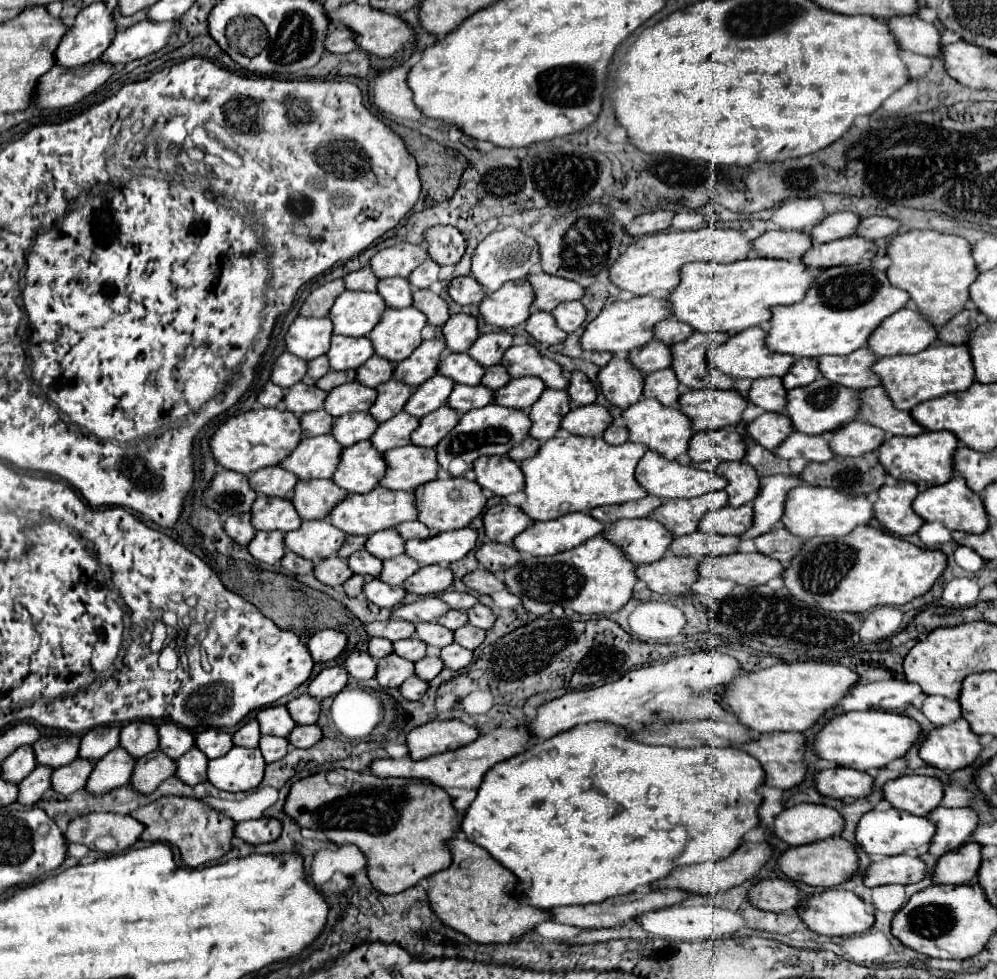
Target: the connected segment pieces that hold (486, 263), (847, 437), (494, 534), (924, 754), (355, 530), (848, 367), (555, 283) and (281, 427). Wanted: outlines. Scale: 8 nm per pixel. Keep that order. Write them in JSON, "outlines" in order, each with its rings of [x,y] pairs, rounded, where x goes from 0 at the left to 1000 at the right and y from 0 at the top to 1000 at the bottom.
{"outlines":[[[[509,231],[503,235],[492,237],[476,255],[474,259],[474,270],[472,270],[472,278],[478,284],[478,288],[488,296],[488,298],[496,298],[498,294],[503,294],[507,288],[513,286],[521,286],[527,284],[533,276],[533,272],[541,270],[541,249],[525,239],[521,233],[517,231]]],[[[862,429],[838,439],[838,443],[831,445],[834,460],[838,460],[840,466],[866,466],[870,462],[880,462],[888,449],[888,439]]],[[[501,515],[486,523],[484,535],[486,535],[486,547],[490,552],[513,558],[515,550],[525,541],[529,541],[535,535],[535,531],[525,521],[521,521],[521,517]]],[[[962,733],[954,740],[936,744],[922,760],[922,772],[938,784],[956,789],[972,782],[984,768],[982,754],[972,746],[972,740]]],[[[376,498],[364,507],[360,505],[352,505],[348,507],[348,511],[340,513],[332,525],[330,525],[330,533],[336,535],[340,541],[348,543],[350,547],[372,547],[378,541],[386,541],[386,539],[396,539],[406,531],[416,531],[420,525],[418,513],[416,513],[416,505],[414,503],[404,503],[404,501],[390,501],[390,498]]],[[[866,353],[852,364],[825,364],[821,368],[821,378],[838,392],[846,392],[850,396],[874,396],[884,392],[884,386],[876,380],[878,370],[878,360]]],[[[547,278],[531,280],[529,284],[535,288],[535,294],[539,298],[535,313],[547,319],[557,317],[565,308],[583,306],[587,302],[587,294],[575,286],[565,286],[561,282],[553,282]]],[[[256,417],[246,423],[230,427],[212,447],[212,462],[216,470],[236,482],[254,484],[268,476],[282,474],[304,449],[302,427],[282,417]]]]}

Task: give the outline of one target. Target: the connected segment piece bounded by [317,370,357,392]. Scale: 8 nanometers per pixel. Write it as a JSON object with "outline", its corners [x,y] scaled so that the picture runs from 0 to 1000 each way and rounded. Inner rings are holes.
{"outline":[[[332,378],[332,380],[326,382],[322,388],[318,388],[318,394],[320,394],[322,398],[330,400],[330,398],[342,394],[342,392],[354,390],[354,388],[356,388],[356,382],[358,382],[356,378],[346,378],[346,380],[336,380],[336,378]]]}

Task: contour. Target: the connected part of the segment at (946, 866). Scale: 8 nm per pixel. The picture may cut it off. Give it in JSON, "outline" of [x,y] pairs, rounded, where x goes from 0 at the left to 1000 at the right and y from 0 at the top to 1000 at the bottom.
{"outline":[[[968,860],[964,866],[946,872],[934,893],[936,903],[972,903],[980,895],[984,883],[984,864]]]}

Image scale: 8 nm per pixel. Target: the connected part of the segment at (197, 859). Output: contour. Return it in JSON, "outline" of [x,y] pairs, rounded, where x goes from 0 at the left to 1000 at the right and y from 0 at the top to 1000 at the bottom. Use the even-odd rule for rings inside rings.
{"outline":[[[163,813],[147,823],[141,823],[131,829],[135,838],[139,838],[145,848],[139,854],[143,860],[163,860],[178,864],[182,870],[182,878],[190,887],[200,887],[208,880],[220,878],[224,872],[230,870],[232,866],[232,856],[234,856],[234,846],[236,840],[226,834],[224,829],[214,827],[206,819],[198,815],[180,815],[180,813]],[[200,831],[202,831],[202,846],[200,846]]]}

